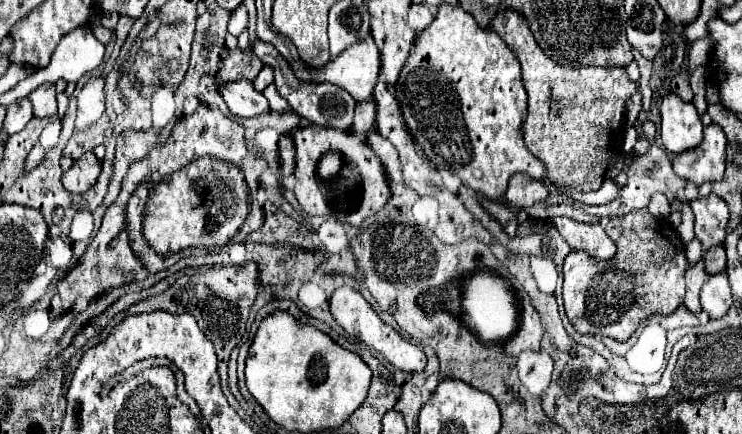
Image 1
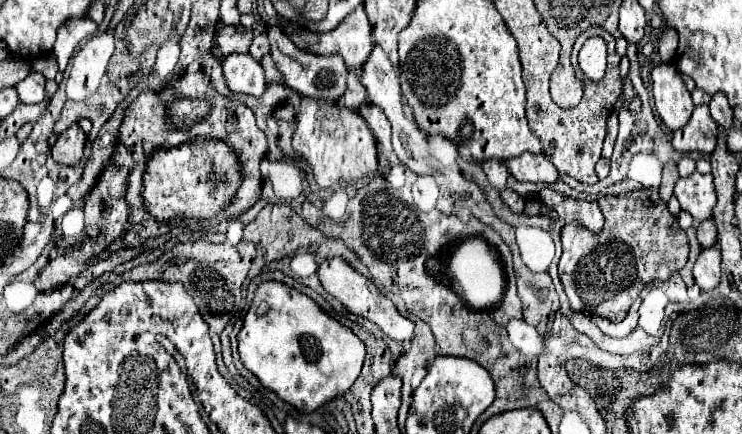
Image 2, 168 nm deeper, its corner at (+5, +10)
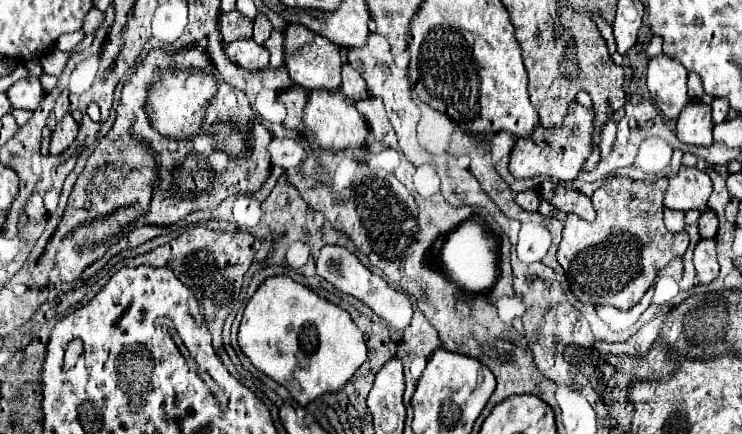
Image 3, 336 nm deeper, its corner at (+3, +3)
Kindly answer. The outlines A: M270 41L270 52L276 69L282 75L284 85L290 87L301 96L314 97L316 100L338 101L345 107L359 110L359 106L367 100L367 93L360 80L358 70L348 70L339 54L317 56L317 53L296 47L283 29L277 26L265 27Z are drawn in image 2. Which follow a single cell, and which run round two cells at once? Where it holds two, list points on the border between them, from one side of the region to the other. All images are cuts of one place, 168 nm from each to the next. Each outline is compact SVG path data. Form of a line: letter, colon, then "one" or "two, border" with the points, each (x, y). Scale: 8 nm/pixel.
A: two, border (348, 70), (345, 81), (346, 88), (338, 100)

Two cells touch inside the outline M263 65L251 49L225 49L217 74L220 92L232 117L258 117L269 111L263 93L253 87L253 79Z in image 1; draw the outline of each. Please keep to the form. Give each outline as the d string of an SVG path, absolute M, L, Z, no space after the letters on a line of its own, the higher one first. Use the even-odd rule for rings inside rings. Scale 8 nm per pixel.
M225 49L219 63L217 82L223 85L236 80L253 80L262 68L262 62L251 49Z
M236 80L220 85L220 92L232 117L258 117L269 111L263 93L253 87L253 80Z

